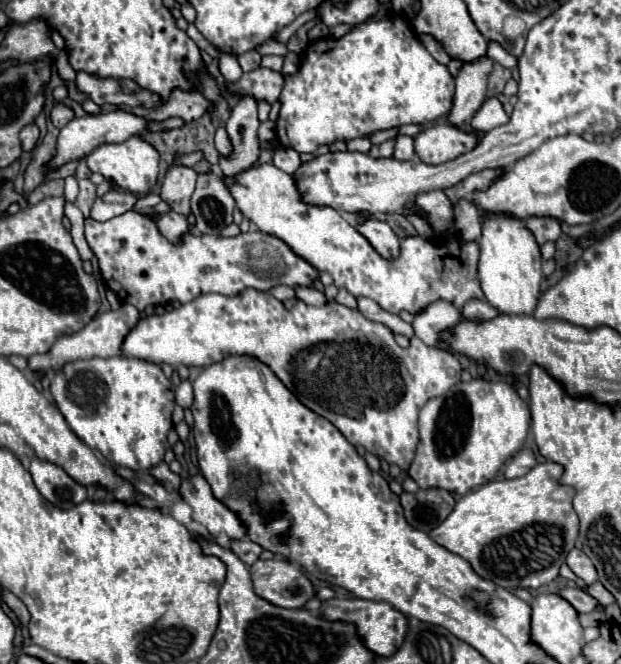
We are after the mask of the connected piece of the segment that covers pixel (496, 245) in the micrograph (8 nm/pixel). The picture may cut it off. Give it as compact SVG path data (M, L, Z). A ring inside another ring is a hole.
M485 214L483 216L483 234L479 238L479 248L481 248L481 256L479 256L479 282L483 288L485 298L489 300L491 306L495 306L499 312L503 314L533 314L535 306L537 306L537 298L539 298L539 286L541 286L541 252L539 252L539 244L533 236L533 232L525 226L523 220L507 216L507 214Z

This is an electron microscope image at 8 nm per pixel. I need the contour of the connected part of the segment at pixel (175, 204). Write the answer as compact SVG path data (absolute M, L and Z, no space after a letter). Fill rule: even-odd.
M173 164L161 182L159 196L171 206L171 210L187 216L189 214L189 198L195 190L195 180L197 180L197 172L193 168Z

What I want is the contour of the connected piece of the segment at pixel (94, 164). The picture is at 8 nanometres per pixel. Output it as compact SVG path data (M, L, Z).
M131 136L127 142L121 144L101 144L91 154L87 154L85 160L91 172L103 174L107 180L111 180L123 190L129 190L133 194L147 194L155 188L159 152L141 136Z

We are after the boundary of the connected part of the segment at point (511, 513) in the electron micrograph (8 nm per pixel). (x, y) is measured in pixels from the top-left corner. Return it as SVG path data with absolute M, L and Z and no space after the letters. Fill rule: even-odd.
M543 462L525 476L493 480L465 494L449 518L429 536L449 552L465 558L473 570L501 588L539 588L559 576L567 552L575 548L579 518L571 506L575 488L559 484L563 466Z

